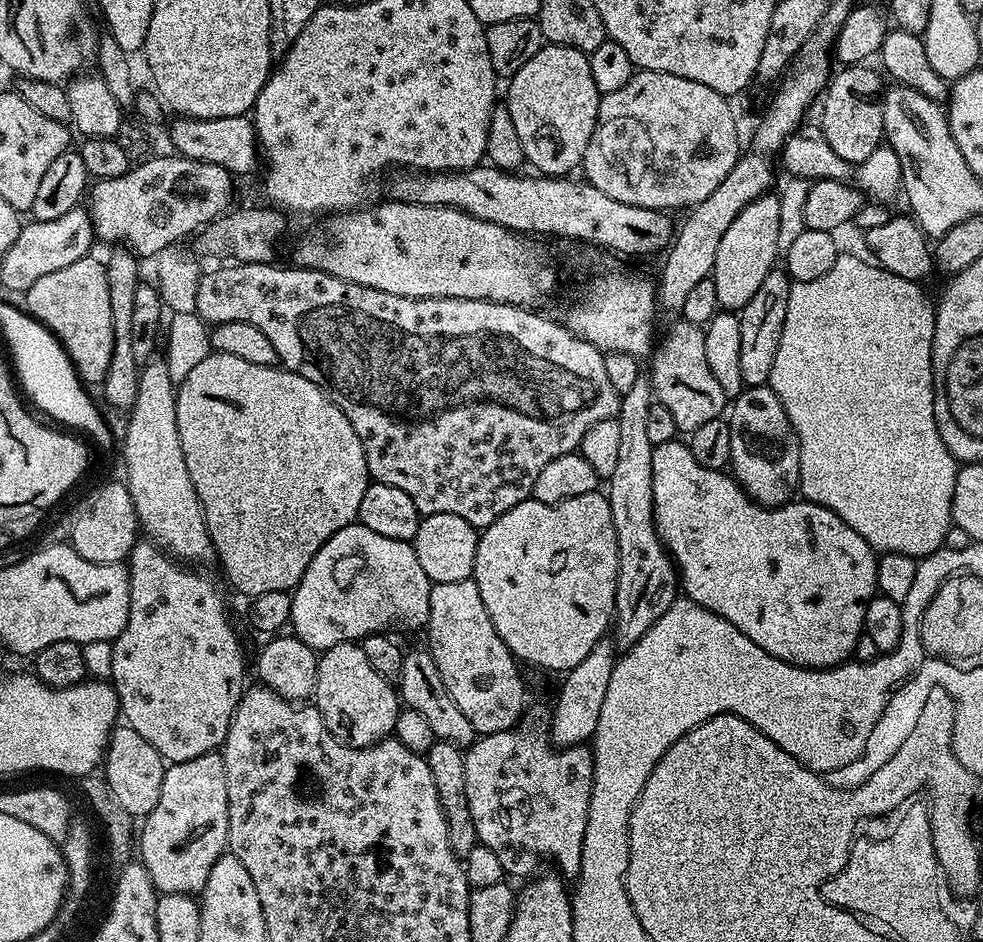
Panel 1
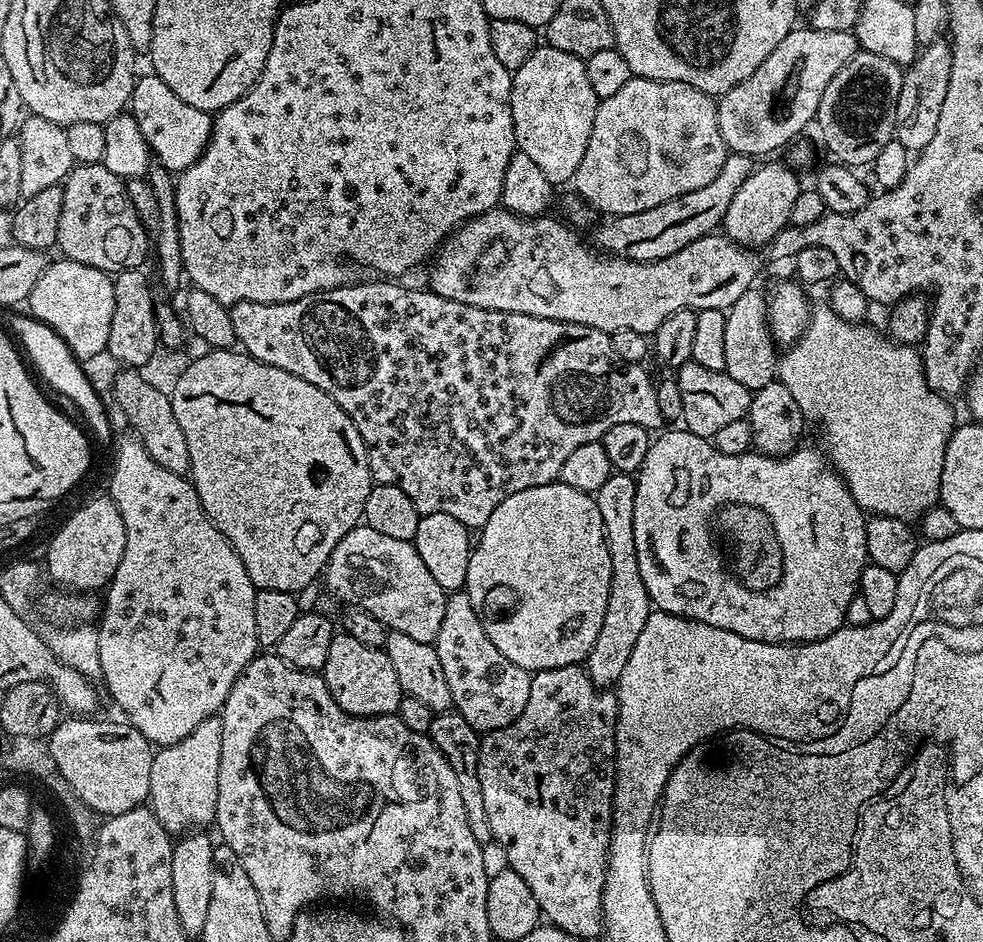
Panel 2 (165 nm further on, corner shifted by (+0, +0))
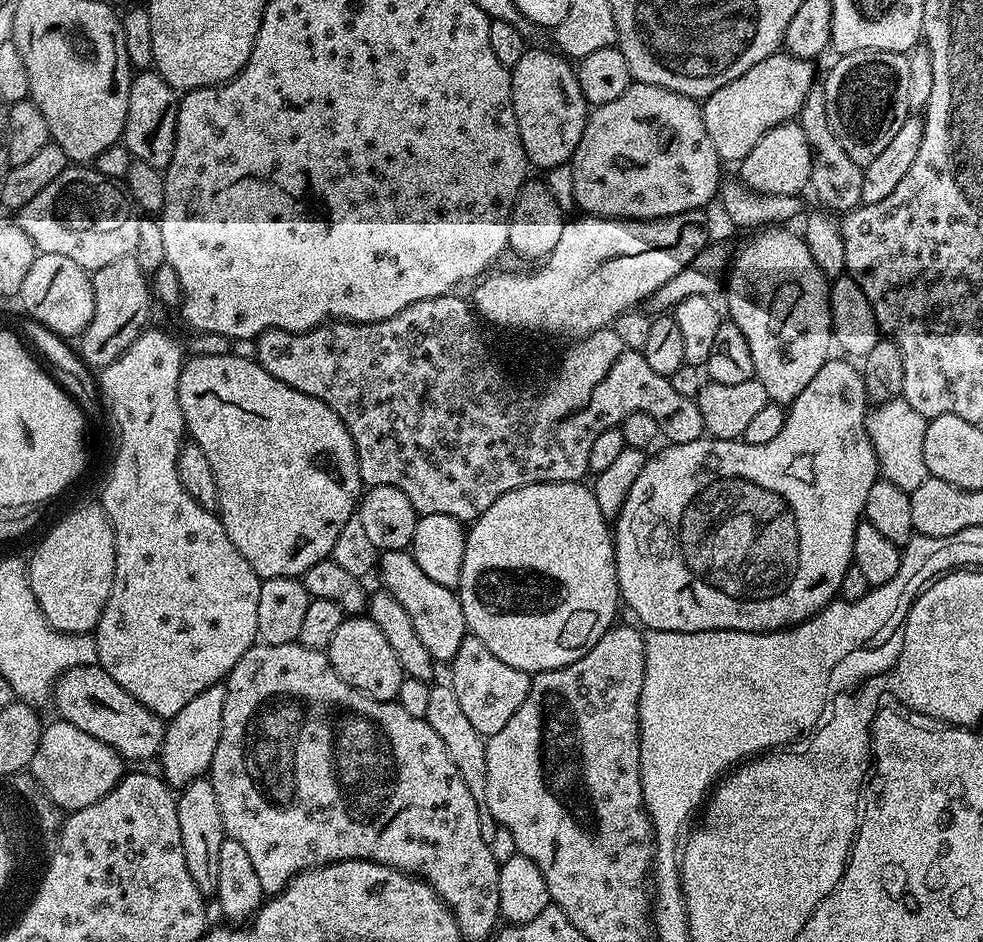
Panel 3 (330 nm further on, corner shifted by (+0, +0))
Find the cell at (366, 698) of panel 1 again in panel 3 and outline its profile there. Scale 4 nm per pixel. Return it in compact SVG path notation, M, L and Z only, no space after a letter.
M367 615L350 616L343 620L338 630L334 630L334 638L330 638L326 651L329 662L342 682L375 700L395 701L398 686L402 686L405 674L398 662L398 654L394 654L382 630L378 630L378 626L374 626Z

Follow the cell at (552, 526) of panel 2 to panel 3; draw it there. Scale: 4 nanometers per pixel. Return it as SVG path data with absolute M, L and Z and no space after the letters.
M562 482L561 484L531 484L510 490L490 506L478 519L471 521L464 537L464 557L462 558L462 578L458 589L464 620L468 623L468 632L477 636L494 654L502 658L506 666L522 670L529 674L549 672L555 668L565 668L578 658L582 658L613 627L617 619L616 607L621 607L620 587L616 581L616 545L610 521L598 510L598 498L594 498L591 487L584 482Z

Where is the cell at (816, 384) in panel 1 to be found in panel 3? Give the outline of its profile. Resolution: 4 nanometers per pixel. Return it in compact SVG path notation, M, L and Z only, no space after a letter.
M899 398L877 403L867 413L866 423L868 437L876 451L880 463L879 475L885 480L898 486L902 491L911 493L929 477L926 458L922 454L922 438L926 434L928 420Z

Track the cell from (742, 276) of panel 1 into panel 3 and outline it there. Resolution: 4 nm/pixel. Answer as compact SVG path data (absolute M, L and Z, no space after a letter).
M789 122L774 126L768 132L764 132L758 146L754 146L754 150L750 150L750 154L746 154L746 158L739 161L738 168L740 168L739 179L744 185L760 192L762 196L794 196L803 193L803 188L805 190L809 187L811 178L811 150L807 144L806 135L802 132L802 126L798 122Z

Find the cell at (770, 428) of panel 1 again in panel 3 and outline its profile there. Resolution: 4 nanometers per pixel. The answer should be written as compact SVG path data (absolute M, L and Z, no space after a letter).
M767 226L761 227L759 230L751 233L752 237L745 242L740 248L740 253L735 253L734 259L730 264L730 271L726 276L726 292L728 288L728 312L726 308L726 316L731 323L738 326L738 330L742 330L746 343L750 346L750 358L754 358L754 370L756 371L755 380L762 382L762 386L766 386L766 394L769 401L773 404L781 406L790 406L794 402L794 398L798 398L798 394L802 394L802 390L806 390L806 386L810 386L810 382L814 379L814 374L818 374L818 370L822 370L822 366L830 359L830 353L833 351L834 341L832 339L832 319L830 318L830 302L828 301L828 293L830 291L829 281L824 279L822 270L818 270L817 263L814 258L810 258L810 250L806 246L803 235L791 232L788 226Z

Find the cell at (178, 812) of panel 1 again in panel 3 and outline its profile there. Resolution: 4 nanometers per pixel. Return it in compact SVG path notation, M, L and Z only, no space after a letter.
M221 682L202 690L202 694L190 698L190 702L167 721L158 763L159 771L169 785L183 786L199 780L211 769L214 750L218 750L218 738L222 738L222 710L226 706L227 689L227 683Z

